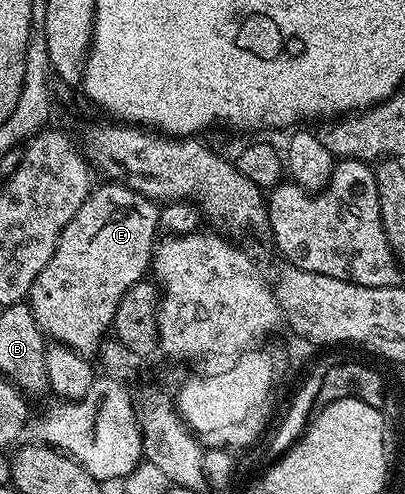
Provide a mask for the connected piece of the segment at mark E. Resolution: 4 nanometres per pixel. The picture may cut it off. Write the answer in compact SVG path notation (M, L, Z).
M109 181L104 185L108 186L97 185L93 189L82 208L78 208L74 220L66 224L54 256L50 256L50 264L38 272L38 280L34 280L32 291L26 299L43 335L85 356L95 355L99 351L106 338L104 333L109 333L114 312L118 312L122 296L149 273L160 230L160 206L157 203L119 182Z

